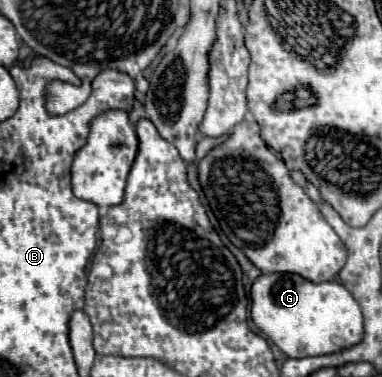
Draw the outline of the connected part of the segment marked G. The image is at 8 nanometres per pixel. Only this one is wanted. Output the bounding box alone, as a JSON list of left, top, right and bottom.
[250,273,362,357]

